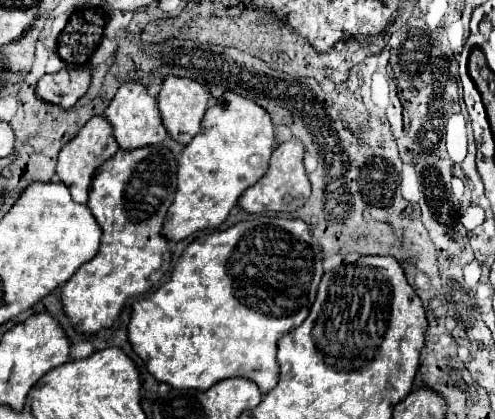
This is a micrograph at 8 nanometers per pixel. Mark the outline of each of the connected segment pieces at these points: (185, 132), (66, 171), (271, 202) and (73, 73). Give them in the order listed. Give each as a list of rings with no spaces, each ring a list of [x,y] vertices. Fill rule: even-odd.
[[[167,77],[159,91],[159,111],[165,129],[175,141],[187,145],[203,131],[203,117],[209,107],[211,91],[187,77]]]
[[[103,115],[87,121],[85,127],[81,127],[81,131],[71,139],[71,143],[67,143],[67,147],[63,147],[63,151],[59,153],[57,175],[69,187],[73,201],[87,203],[89,185],[91,185],[91,179],[93,179],[97,167],[101,167],[117,151],[119,151],[119,147],[115,147],[115,139],[111,139],[111,125],[107,123],[107,119],[103,119]]]
[[[291,139],[287,143],[281,143],[269,161],[269,171],[259,179],[259,183],[251,185],[239,199],[239,205],[247,213],[263,213],[263,211],[295,211],[305,205],[305,201],[311,197],[311,183],[303,165],[305,147],[299,139]]]
[[[67,65],[53,75],[43,75],[37,83],[37,95],[59,107],[73,107],[89,89],[93,65]]]

